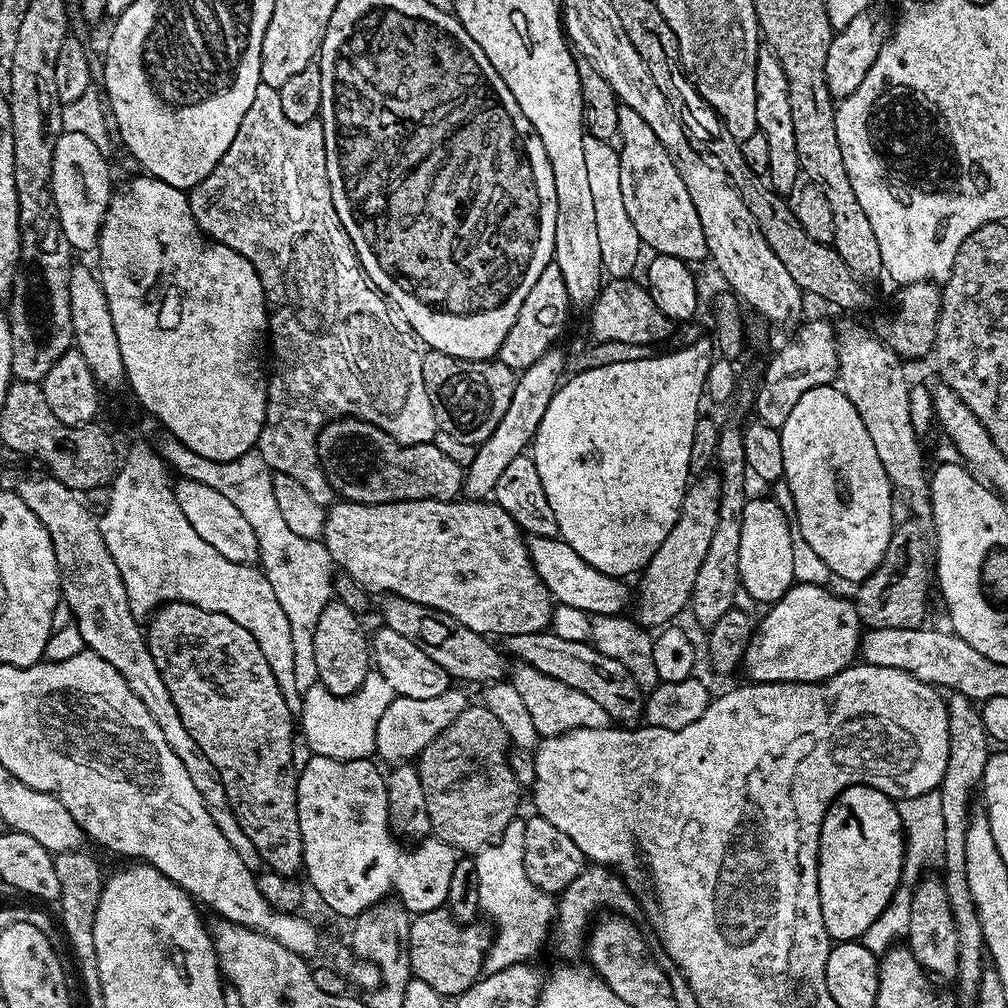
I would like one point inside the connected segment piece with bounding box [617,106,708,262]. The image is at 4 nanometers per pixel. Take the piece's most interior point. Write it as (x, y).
(656, 198)

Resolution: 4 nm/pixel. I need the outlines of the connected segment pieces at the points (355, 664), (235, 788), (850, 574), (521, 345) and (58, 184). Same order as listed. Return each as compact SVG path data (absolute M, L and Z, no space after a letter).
M329 599L314 622L314 666L318 666L317 681L335 696L351 696L360 688L370 670L370 640L364 636L361 617L338 599Z
M169 600L168 603L161 604L155 612L151 613L148 622L148 628L146 624L146 643L150 658L154 660L154 666L162 678L162 682L166 682L166 690L170 690L170 698L174 698L174 706L178 710L178 718L182 718L182 726L186 726L190 738L194 738L194 742L198 742L200 753L214 766L216 776L226 790L226 798L230 802L238 826L242 826L246 838L250 838L250 842L254 842L254 850L258 850L261 861L271 871L283 876L295 877L297 875L296 871L299 873L304 867L304 843L298 826L298 810L296 809L296 782L298 776L294 768L292 772L294 712L286 702L286 698L274 678L274 670L270 670L270 662L266 662L266 654L262 654L258 642L254 642L254 634L250 634L250 630L246 630L246 626L238 626L238 622L234 622L234 618L226 618L226 614L202 610L198 606L187 604L181 600Z
M832 384L811 388L794 402L779 431L784 463L782 480L794 498L794 524L798 534L808 543L810 550L826 562L833 577L841 576L853 582L864 580L884 561L886 546L892 537L894 489L882 466L882 458L878 458L878 450L874 450L874 441L870 439L866 426L862 426L858 410L854 410L854 402Z
M554 262L550 263L546 270L542 270L542 274L538 274L538 282L530 286L530 294L526 294L526 300L522 302L522 308L518 310L518 316L510 326L510 332L506 334L506 338L502 338L499 360L513 370L523 370L538 362L538 358L542 358L542 354L549 352L559 341L556 339L568 320L568 311L570 305L566 286L562 282L562 270L558 270Z
M61 131L54 146L50 191L52 201L56 204L56 217L60 220L62 234L74 250L80 251L81 248L88 252L97 247L100 227L114 191L112 176L104 160L107 160L105 153L100 152L98 146L90 142L90 138L85 138L83 134Z

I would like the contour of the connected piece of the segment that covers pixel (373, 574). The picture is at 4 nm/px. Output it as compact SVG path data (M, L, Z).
M457 498L455 500L391 500L389 504L353 504L336 502L324 513L323 547L332 555L333 565L341 573L349 576L355 583L367 589L369 593L387 594L410 598L410 602L418 602L422 606L430 606L434 610L442 610L450 614L462 626L480 633L485 638L501 638L512 634L534 634L543 632L551 625L554 601L546 586L540 582L538 574L528 557L528 547L520 527L502 510L502 506L487 499Z

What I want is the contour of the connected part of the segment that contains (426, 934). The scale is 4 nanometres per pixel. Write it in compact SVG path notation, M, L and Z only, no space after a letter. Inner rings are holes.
M447 907L415 913L408 925L408 958L413 977L426 982L441 998L455 998L464 993L481 979L484 957L494 939L489 925L480 923L462 925Z

